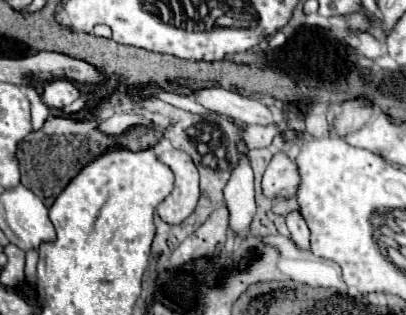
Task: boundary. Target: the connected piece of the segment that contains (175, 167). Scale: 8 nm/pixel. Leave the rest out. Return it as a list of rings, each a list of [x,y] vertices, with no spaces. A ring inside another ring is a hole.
[[[165,150],[157,156],[175,174],[173,192],[157,206],[157,214],[163,222],[175,226],[189,218],[199,202],[199,172],[191,156],[183,150]]]

